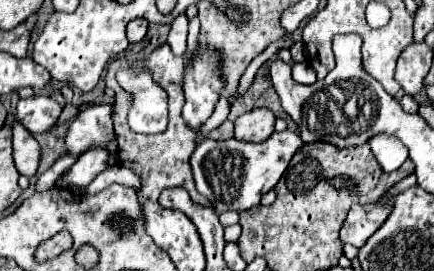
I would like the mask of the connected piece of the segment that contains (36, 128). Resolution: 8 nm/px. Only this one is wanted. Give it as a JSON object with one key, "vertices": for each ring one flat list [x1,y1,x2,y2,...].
{"vertices":[[34,94,28,100,20,100,16,106,16,120,22,122,32,134,42,134,54,126,62,112,62,106,44,94]]}

